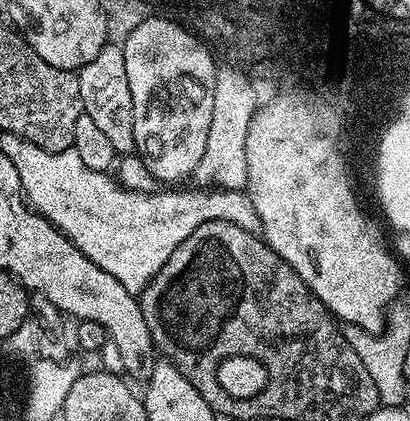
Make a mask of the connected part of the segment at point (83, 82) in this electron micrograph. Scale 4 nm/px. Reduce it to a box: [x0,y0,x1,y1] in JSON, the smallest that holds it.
[76,44,134,156]

